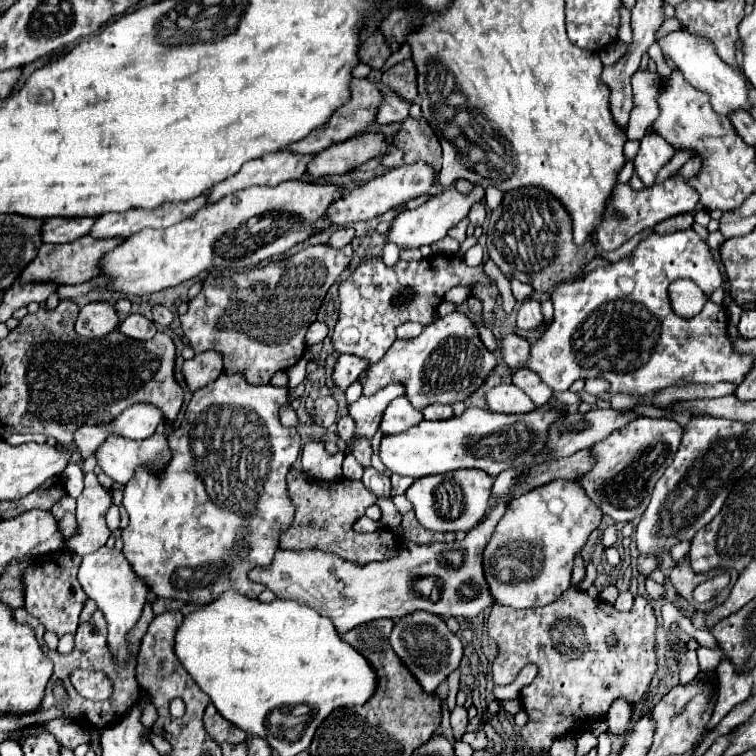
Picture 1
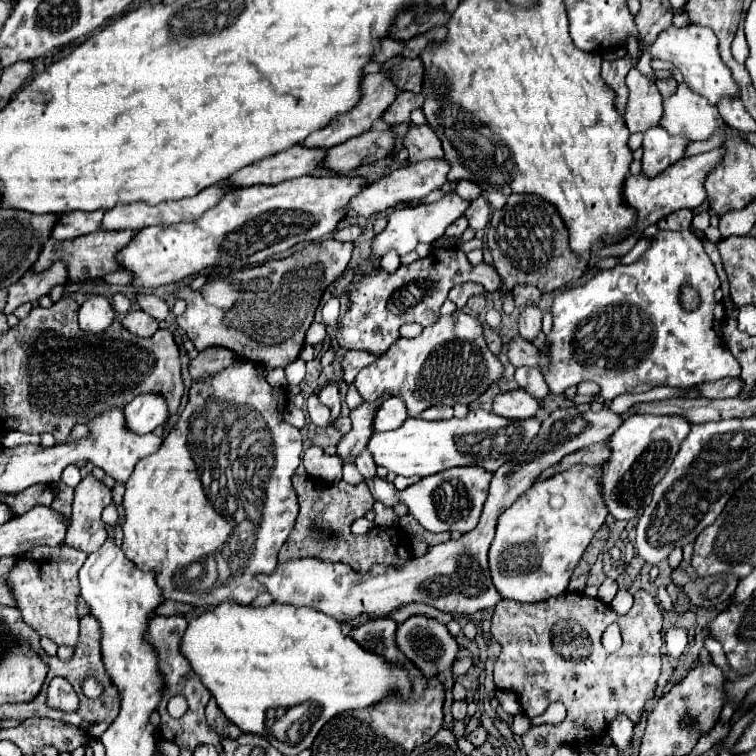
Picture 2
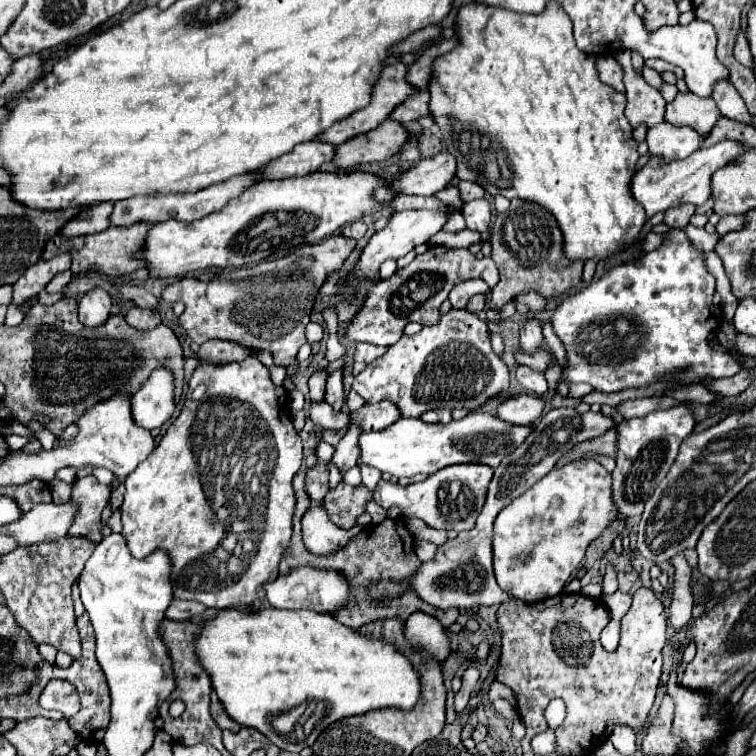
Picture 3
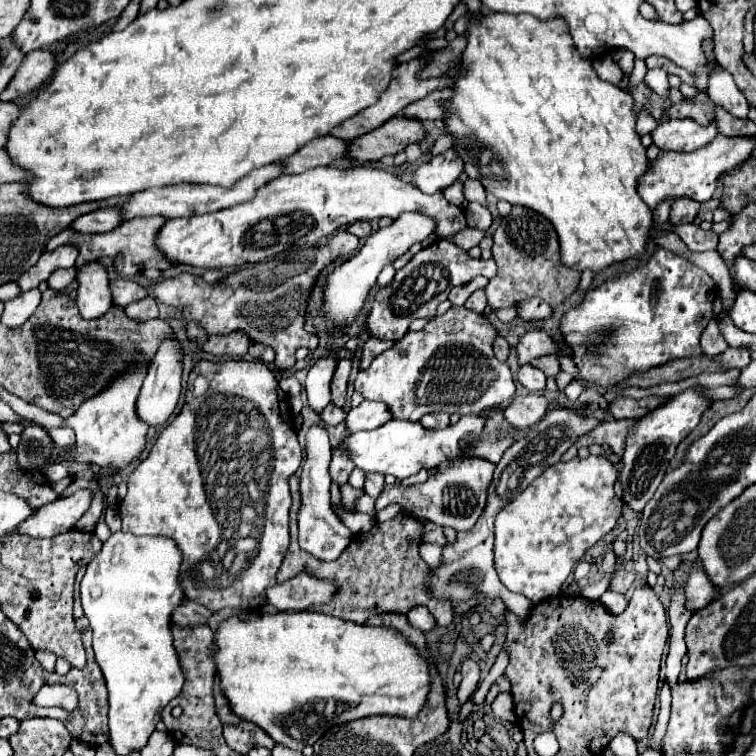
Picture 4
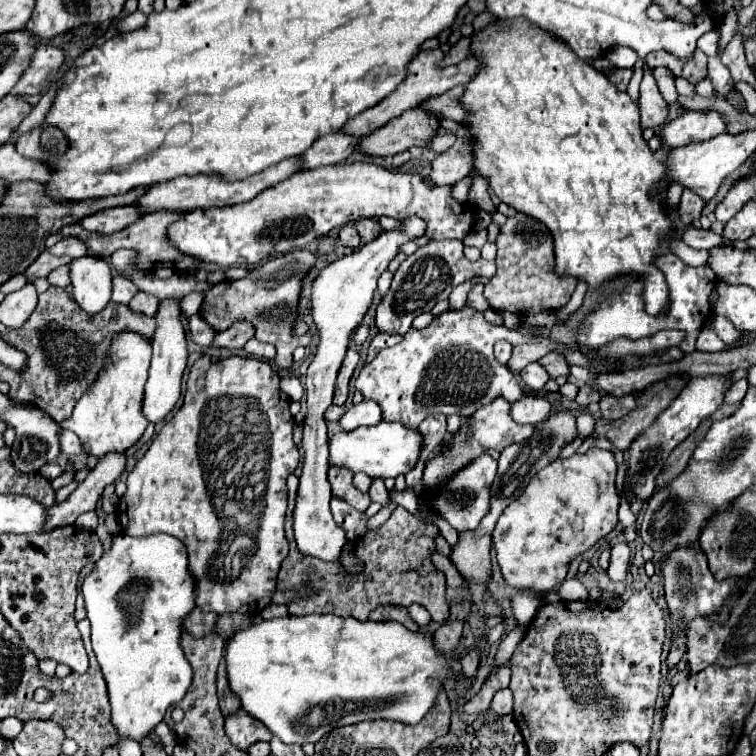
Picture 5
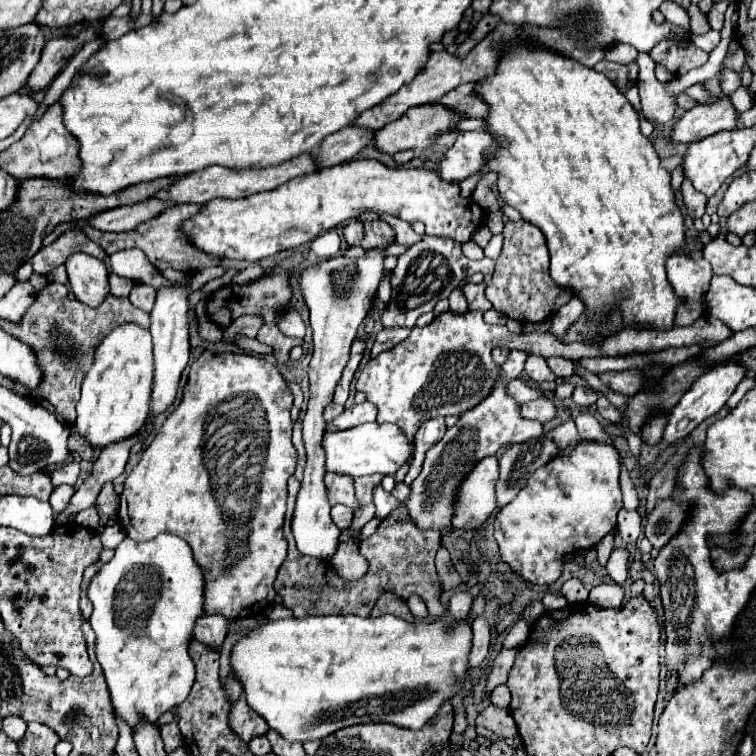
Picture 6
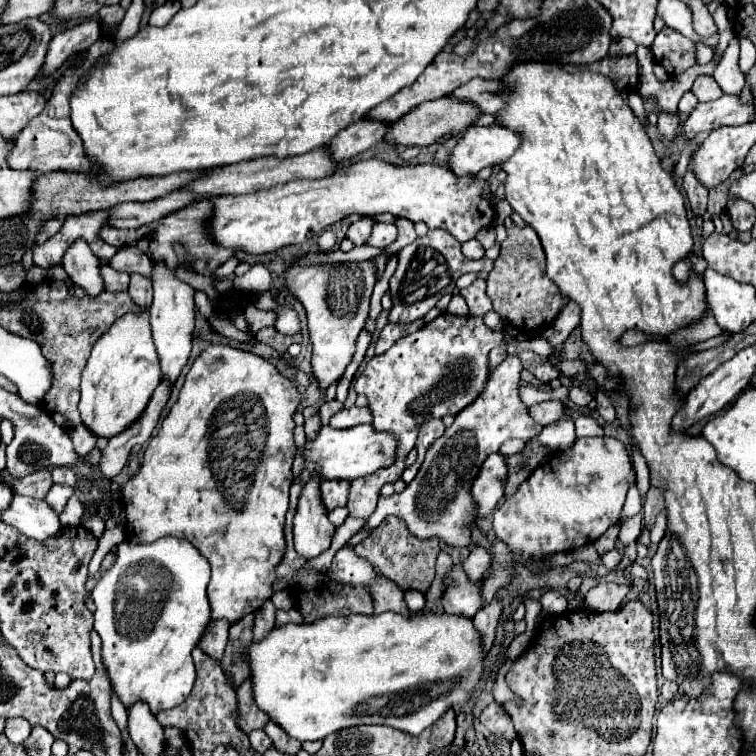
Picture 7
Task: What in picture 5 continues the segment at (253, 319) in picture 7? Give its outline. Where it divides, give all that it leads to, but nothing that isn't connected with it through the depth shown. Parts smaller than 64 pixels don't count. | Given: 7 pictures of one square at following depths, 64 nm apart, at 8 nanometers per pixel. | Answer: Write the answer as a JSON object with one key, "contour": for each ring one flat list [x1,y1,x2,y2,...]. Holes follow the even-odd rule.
{"contour":[[234,322,234,326,230,326,228,330,216,334,212,346,234,350,234,348,242,348,252,336,254,336,254,326,250,326,250,322]]}

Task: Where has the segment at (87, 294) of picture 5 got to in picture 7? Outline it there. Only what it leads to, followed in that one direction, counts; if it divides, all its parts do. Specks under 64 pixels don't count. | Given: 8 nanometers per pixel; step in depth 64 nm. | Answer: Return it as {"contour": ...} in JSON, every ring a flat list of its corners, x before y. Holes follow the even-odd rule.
{"contour":[[74,242,74,246,66,250,62,266,70,276,72,284,82,286,88,296,98,296,104,290,100,276,100,262,92,254,90,246,86,246,86,242]]}

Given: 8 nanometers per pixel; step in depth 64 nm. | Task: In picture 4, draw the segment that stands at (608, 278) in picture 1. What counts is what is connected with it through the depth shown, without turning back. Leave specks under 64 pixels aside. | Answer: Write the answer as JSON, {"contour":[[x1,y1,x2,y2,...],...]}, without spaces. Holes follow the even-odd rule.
{"contour":[[660,248,638,270,632,270,630,274,620,274,608,280,606,284,602,284,600,288,590,290,580,304,572,306,564,314,560,330,566,336,566,342,574,350,572,360,580,370,580,378,586,380,588,384,602,384,606,388,610,384,624,380,632,372,646,372,648,368,654,368,658,364,664,364,676,358,700,356,702,350,698,346,698,340,702,330,712,318,714,298,716,298,716,284,710,278,710,274,692,266,682,256,676,256],[654,280,658,280,658,302,656,306,650,306,650,292,652,292]]}

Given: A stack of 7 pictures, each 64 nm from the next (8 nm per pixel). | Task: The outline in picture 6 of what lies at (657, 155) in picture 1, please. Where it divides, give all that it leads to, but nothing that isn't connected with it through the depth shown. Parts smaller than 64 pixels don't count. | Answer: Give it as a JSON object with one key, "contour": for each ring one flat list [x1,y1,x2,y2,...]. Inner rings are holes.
{"contour":[[722,96,712,104,696,104,674,124,672,138,676,142,688,144,712,136,720,130,734,130,738,116,740,112,734,108,728,96]]}

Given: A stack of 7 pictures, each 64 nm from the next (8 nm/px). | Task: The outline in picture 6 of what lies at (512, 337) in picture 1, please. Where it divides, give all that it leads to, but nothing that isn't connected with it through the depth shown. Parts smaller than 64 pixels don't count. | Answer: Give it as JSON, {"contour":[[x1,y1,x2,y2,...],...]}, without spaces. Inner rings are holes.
{"contour":[[548,358,546,362,548,362,550,370,560,378,568,378,574,374,574,362,568,358]]}

